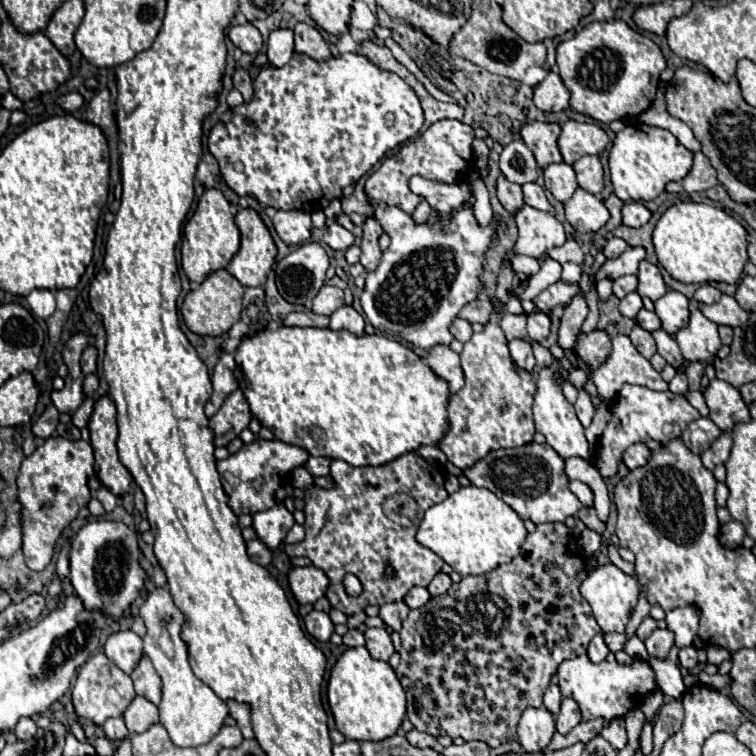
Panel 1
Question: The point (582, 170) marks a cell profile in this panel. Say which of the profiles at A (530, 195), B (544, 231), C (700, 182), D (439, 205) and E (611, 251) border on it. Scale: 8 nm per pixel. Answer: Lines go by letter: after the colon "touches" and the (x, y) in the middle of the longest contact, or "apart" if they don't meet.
A: apart
B: apart
C: apart
D: apart
E: apart

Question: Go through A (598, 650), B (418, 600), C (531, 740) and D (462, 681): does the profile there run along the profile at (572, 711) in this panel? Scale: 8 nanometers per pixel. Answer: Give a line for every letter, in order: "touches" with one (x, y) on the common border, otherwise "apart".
A: apart
B: apart
C: touches (555, 724)
D: apart

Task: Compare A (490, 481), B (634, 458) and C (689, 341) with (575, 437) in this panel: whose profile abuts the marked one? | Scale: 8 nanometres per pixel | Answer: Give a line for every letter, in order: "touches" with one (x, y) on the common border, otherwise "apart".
A: touches (555, 450)
B: apart
C: apart

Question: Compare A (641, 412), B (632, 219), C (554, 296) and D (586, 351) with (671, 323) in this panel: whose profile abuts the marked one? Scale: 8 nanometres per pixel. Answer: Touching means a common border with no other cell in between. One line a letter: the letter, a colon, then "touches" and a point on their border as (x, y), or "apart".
A: apart
B: apart
C: apart
D: apart

